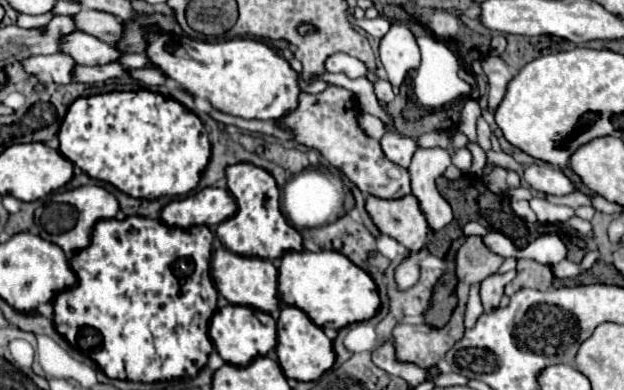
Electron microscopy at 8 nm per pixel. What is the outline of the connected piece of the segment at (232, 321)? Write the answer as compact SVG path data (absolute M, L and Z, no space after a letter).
M225 305L213 315L209 323L209 337L215 345L215 351L221 355L225 363L235 367L247 367L251 365L253 359L263 357L275 349L277 323L265 311L259 311L253 307L241 307L241 305Z

